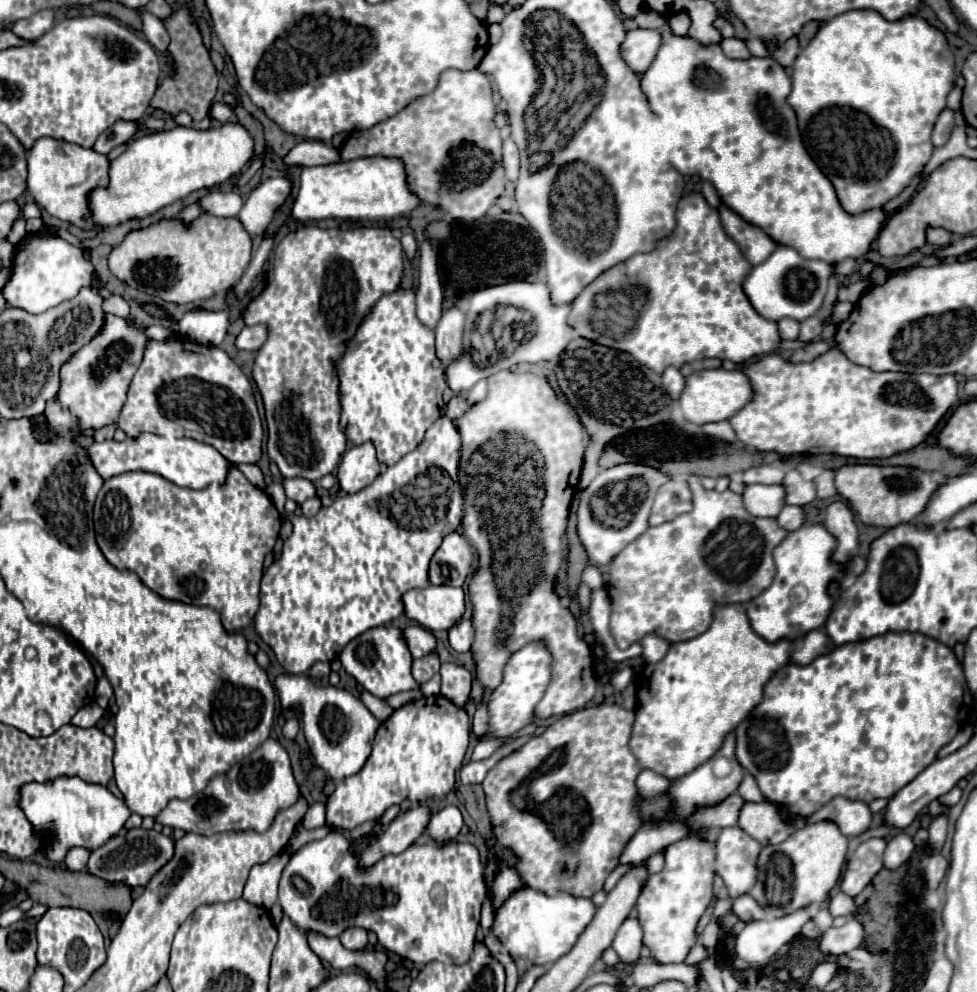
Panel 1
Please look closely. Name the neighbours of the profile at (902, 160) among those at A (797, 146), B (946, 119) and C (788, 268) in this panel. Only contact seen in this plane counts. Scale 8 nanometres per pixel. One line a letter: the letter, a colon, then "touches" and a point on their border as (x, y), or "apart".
A: touches (814, 160)
B: touches (933, 127)
C: apart

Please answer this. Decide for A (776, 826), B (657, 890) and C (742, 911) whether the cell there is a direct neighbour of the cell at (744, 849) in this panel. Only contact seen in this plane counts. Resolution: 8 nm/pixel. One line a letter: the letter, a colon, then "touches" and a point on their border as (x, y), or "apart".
A: touches (749, 835)
B: touches (716, 857)
C: touches (741, 895)

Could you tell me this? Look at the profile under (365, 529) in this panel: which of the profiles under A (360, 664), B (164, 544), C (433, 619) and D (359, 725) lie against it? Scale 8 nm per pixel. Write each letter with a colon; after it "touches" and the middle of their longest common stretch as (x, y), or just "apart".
A: touches (361, 633)
B: touches (259, 598)
C: touches (407, 591)
D: touches (296, 673)

